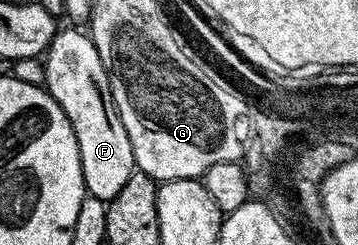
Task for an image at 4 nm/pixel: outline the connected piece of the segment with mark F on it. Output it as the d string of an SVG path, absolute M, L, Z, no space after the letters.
M67 28L64 32L63 29L56 31L51 46L45 53L45 65L45 87L63 107L63 112L75 131L84 189L90 195L110 202L117 190L129 182L136 166L133 146L129 142L129 134L125 134L125 126L113 102L107 68L101 62L101 54L97 54L97 46L86 31L78 32L75 28Z

